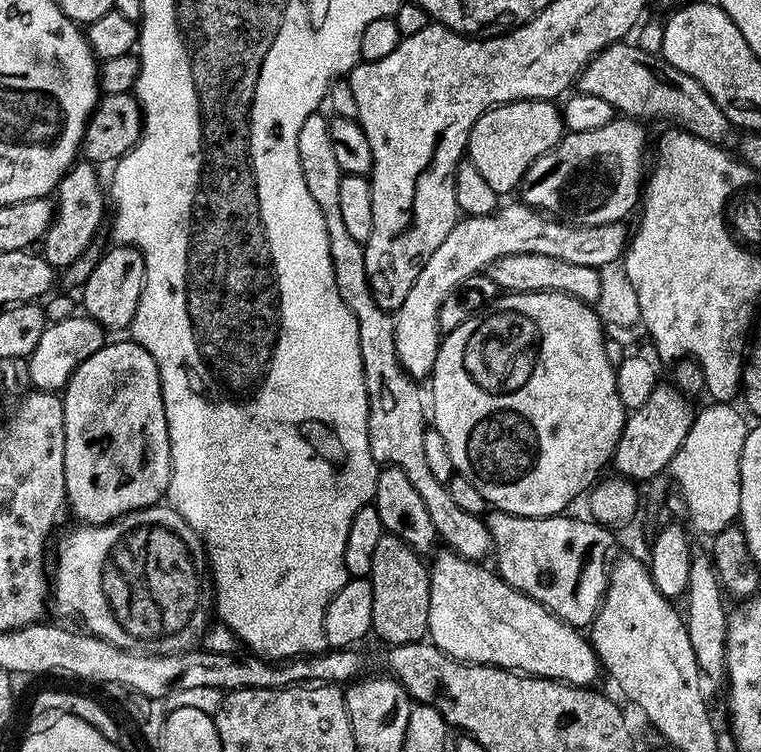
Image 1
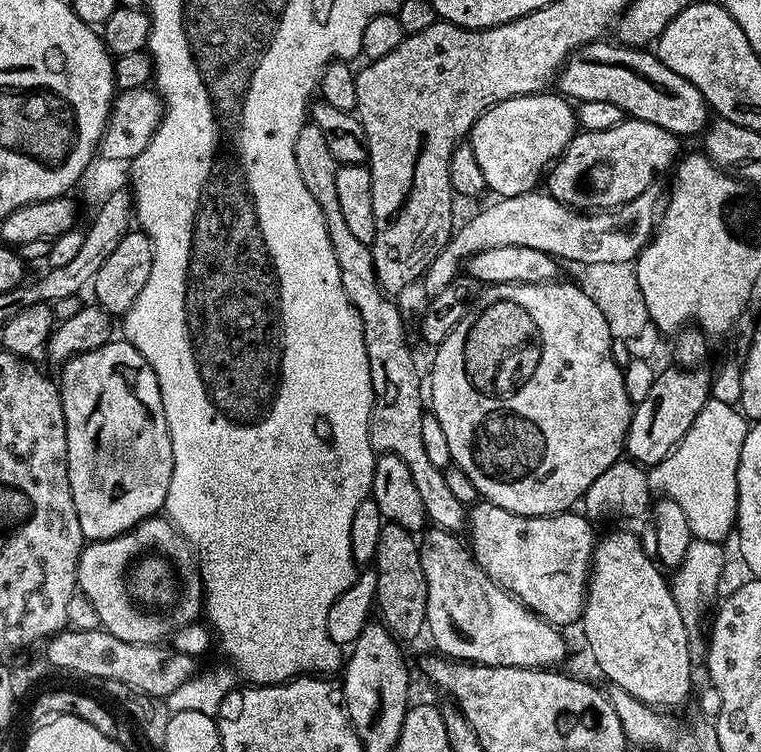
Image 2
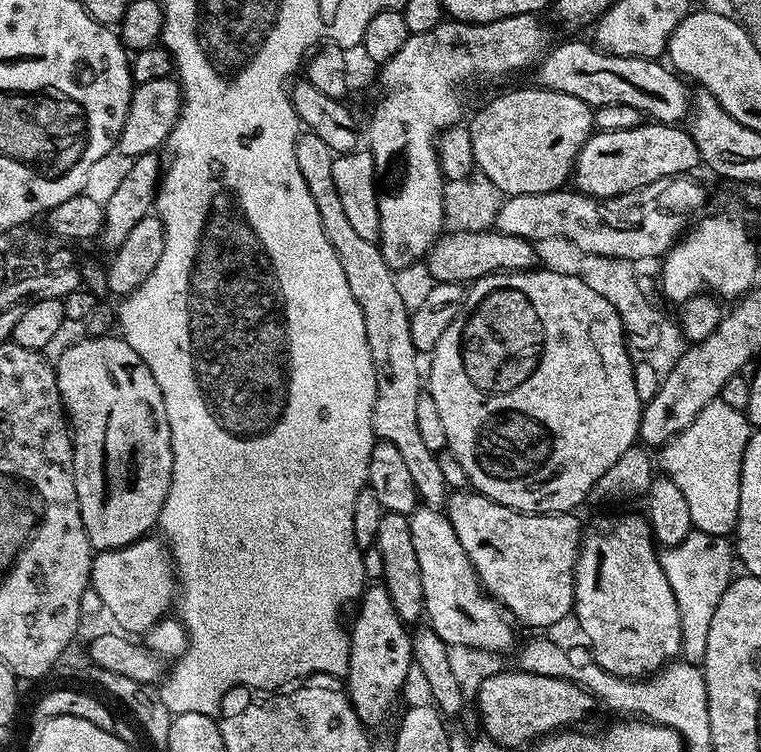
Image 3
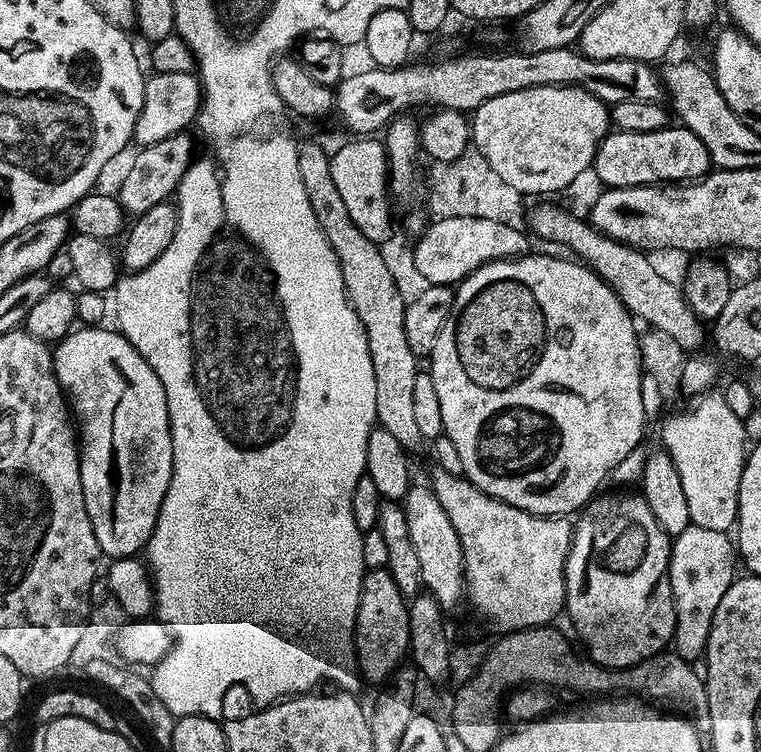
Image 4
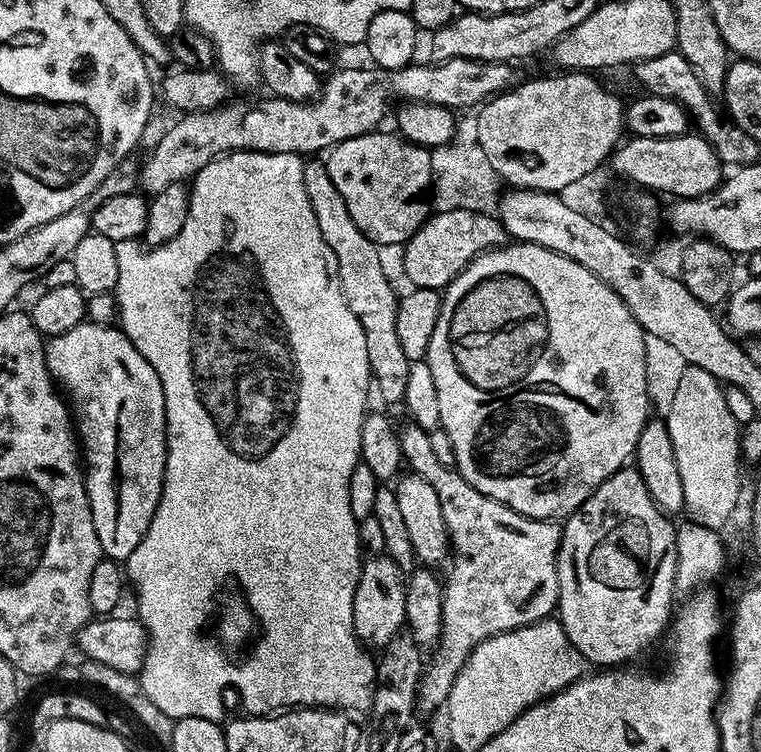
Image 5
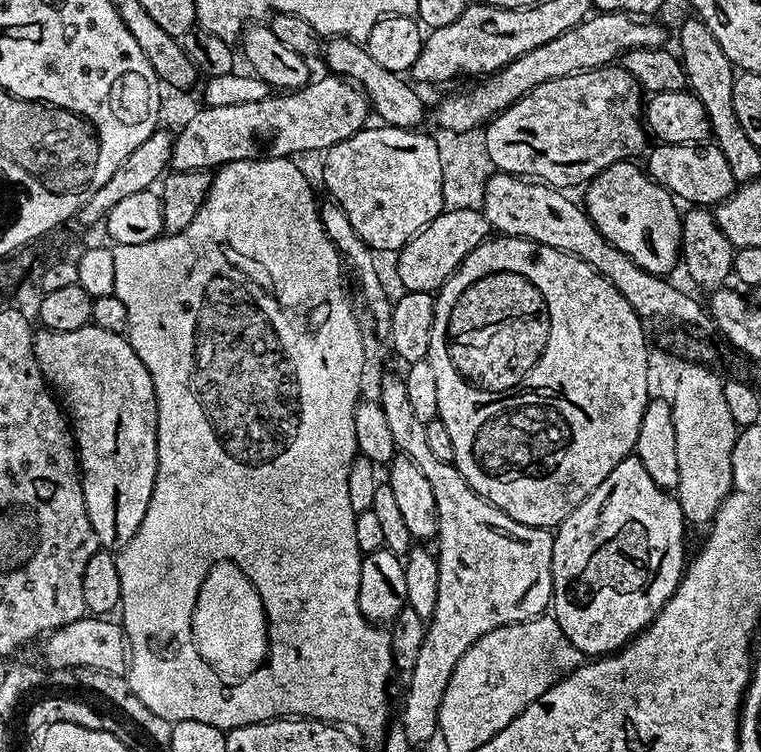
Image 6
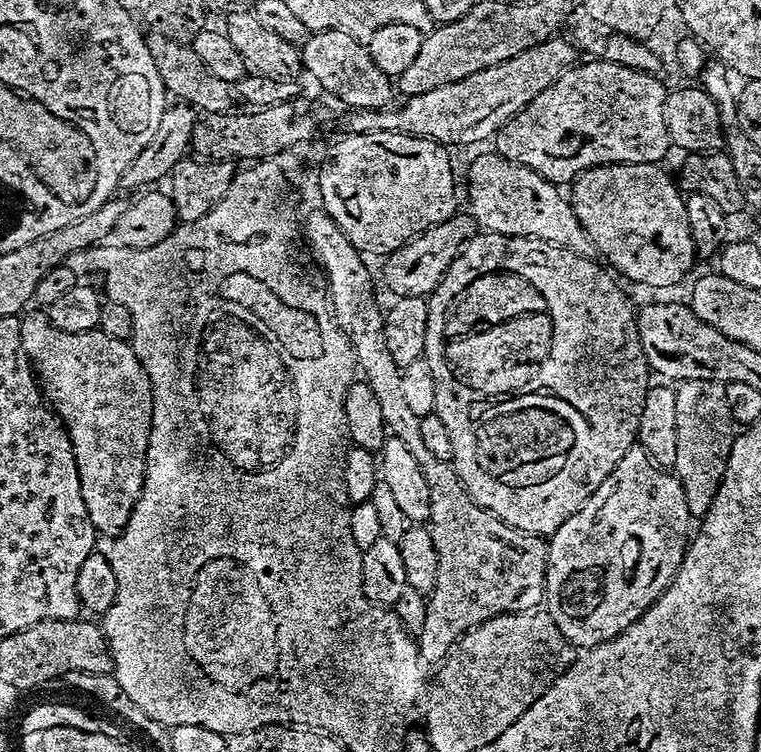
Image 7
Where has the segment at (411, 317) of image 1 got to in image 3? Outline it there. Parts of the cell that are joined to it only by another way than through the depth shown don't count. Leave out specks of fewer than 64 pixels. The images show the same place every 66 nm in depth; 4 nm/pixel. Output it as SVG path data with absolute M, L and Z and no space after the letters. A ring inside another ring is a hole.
M688 174L658 178L638 190L605 200L586 196L579 190L510 196L497 210L494 228L502 234L514 234L533 242L555 236L566 238L590 255L606 258L629 262L663 258L684 235L688 216L695 217L708 196L707 190L692 178Z

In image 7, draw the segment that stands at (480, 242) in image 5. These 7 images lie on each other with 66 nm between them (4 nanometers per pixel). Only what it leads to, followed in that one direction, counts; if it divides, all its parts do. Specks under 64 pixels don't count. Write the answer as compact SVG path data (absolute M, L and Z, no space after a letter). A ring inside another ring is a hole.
M454 214L440 224L432 224L417 236L405 241L393 252L383 257L384 265L380 272L384 275L384 284L396 296L423 296L427 297L436 289L436 283L444 276L456 253L470 237L476 235L478 225L471 215Z

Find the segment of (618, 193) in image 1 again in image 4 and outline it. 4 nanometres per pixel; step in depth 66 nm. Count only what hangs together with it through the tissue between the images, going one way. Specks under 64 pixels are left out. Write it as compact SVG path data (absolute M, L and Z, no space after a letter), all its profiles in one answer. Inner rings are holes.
M669 126L650 134L609 131L600 143L594 161L594 173L601 180L601 185L610 188L703 180L712 167L710 154L706 146L702 146L702 138L698 138L698 134L690 134L690 130L683 126Z

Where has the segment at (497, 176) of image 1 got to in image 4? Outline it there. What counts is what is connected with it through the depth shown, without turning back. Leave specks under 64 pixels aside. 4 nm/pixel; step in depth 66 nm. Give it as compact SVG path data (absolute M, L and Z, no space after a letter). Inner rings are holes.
M569 84L534 86L526 90L514 90L514 94L490 98L490 102L482 102L482 106L471 113L470 123L471 143L499 178L518 193L529 192L532 196L540 196L543 192L560 192L570 187L587 168L589 171L593 167L600 143L610 131L610 108L585 88L575 88Z

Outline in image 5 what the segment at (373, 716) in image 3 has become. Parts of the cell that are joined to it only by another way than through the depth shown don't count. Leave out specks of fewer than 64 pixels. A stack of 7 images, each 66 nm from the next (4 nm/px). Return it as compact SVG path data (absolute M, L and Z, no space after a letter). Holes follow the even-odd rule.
M386 554L372 556L360 565L360 577L356 583L352 621L356 636L365 645L380 650L399 635L406 624L406 574Z

